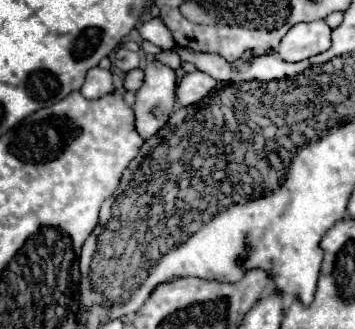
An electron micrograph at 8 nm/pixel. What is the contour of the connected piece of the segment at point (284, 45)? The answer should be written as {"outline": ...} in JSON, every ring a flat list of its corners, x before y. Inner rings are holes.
{"outline":[[324,20,302,22,290,28,278,46,278,56,284,62,300,62,322,54,330,48,330,26]]}

